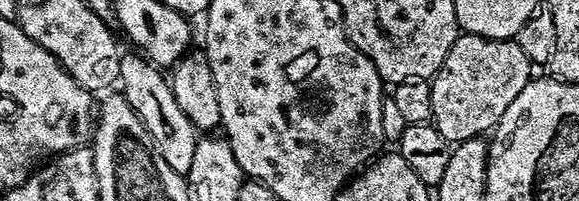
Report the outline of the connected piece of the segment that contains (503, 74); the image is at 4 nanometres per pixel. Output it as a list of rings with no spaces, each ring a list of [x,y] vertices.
[[[463,32],[450,52],[450,60],[444,66],[446,77],[446,109],[458,128],[459,138],[478,139],[486,133],[509,109],[515,108],[519,95],[524,87],[530,84],[532,58],[525,48],[518,46],[517,40],[497,41],[492,37],[481,37],[475,33]]]

